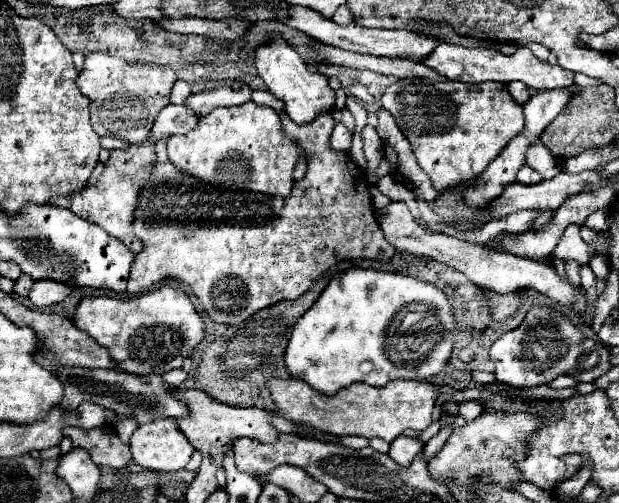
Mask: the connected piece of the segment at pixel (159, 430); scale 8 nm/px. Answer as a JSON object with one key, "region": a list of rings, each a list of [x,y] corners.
{"region":[[[172,418],[138,426],[128,446],[138,466],[162,472],[182,470],[194,452],[194,446]]]}

